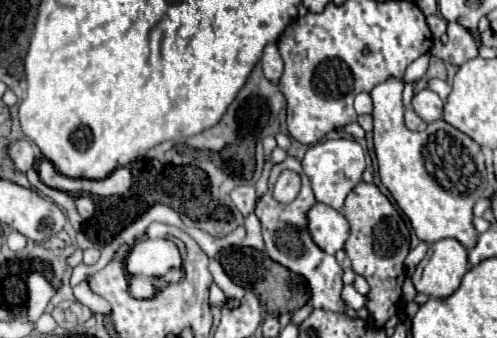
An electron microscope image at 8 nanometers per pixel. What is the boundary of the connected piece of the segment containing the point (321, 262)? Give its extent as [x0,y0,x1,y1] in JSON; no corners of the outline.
[257,155,345,313]

